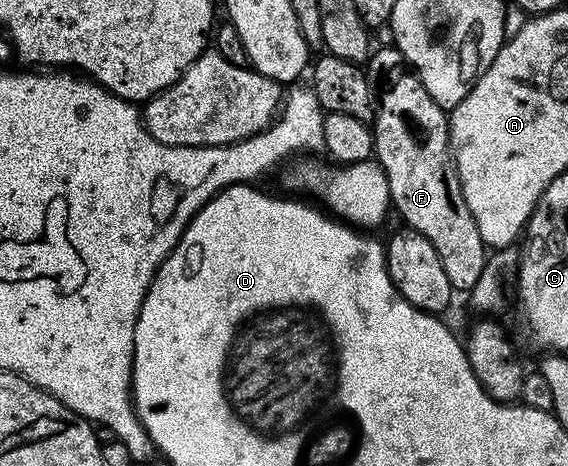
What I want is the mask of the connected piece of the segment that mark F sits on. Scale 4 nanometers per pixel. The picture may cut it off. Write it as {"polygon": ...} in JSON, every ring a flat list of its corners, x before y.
{"polygon":[[395,45,377,46,366,60,366,74,374,92,374,159,386,173,391,206,395,214,397,211,408,222,405,224,411,230,422,233,422,237,434,245,434,253,438,253,438,261,442,261,442,269,450,280,453,292,471,293,474,285,478,285,478,277,482,277,486,248,482,233,478,233,478,225,466,205,466,197,462,197,460,178,452,157,452,144,448,142,448,115,445,108,438,106,430,93,426,93,422,81,415,71,409,69,404,55]]}

